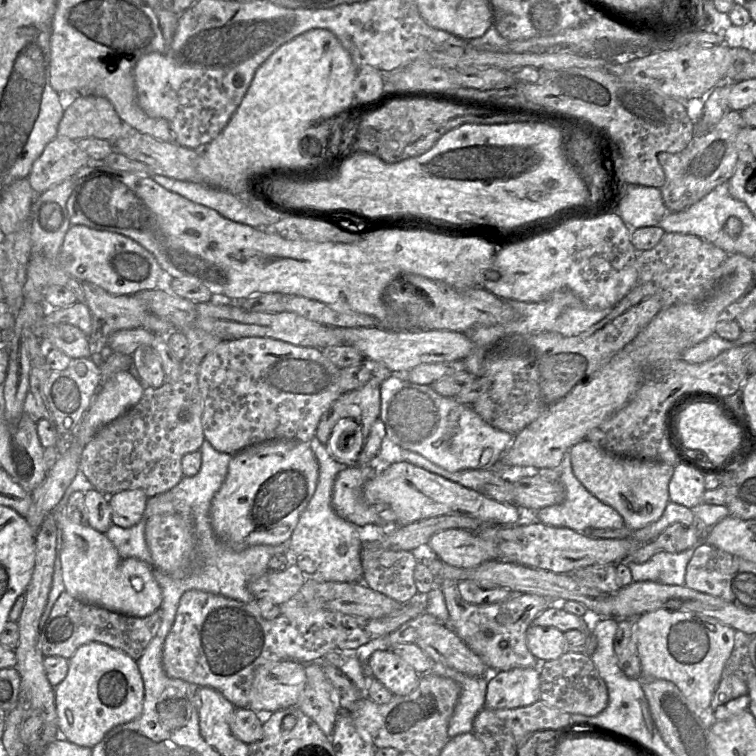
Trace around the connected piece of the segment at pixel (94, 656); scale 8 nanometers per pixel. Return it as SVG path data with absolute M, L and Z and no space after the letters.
M90 642L80 646L68 663L66 677L54 688L57 729L62 738L92 749L111 729L140 716L144 684L137 661L106 644Z

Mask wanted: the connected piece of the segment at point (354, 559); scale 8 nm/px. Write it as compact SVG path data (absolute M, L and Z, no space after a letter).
M315 437L310 441L311 450L319 465L319 477L315 492L300 515L299 521L287 543L286 553L293 558L305 554L317 564L317 570L309 578L321 582L357 583L362 582L360 551L364 544L358 534L358 526L339 517L332 507L332 492L337 475L347 465L333 458L326 445Z

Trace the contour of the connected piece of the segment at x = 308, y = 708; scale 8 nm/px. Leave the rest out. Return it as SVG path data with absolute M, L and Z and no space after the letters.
M321 662L305 664L306 686L297 704L323 733L331 736L339 716L339 695L326 677Z

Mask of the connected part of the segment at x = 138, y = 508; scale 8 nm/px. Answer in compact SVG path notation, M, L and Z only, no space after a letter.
M126 490L108 495L112 509L112 523L121 528L130 528L144 516L149 497L142 490Z

